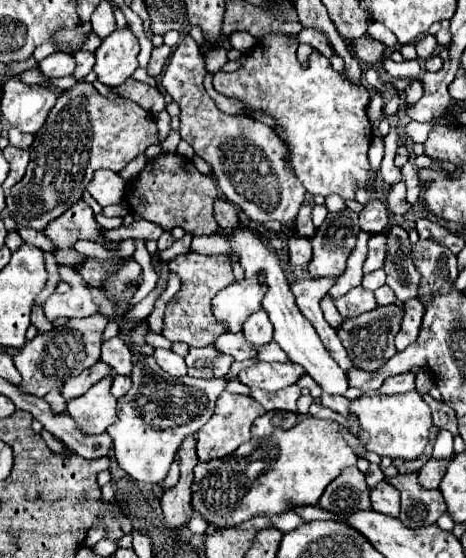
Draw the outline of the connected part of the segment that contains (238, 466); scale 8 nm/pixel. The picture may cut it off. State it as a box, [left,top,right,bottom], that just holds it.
[191,416,357,530]

